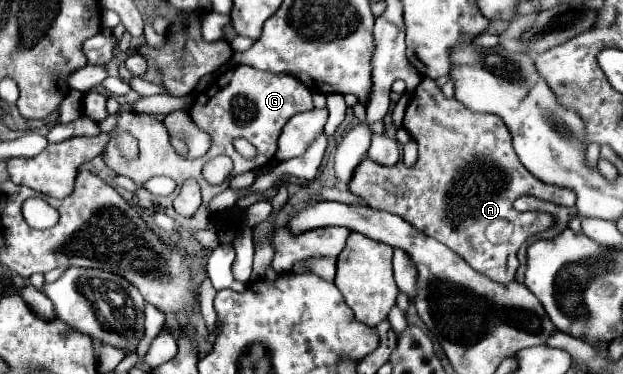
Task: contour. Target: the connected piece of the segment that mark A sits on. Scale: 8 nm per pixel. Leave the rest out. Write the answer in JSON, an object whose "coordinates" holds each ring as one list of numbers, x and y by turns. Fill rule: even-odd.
{"coordinates":[[423,79,419,87,413,91,413,97,407,105,403,127,418,144,417,163,413,167,405,167,401,161,393,167,383,167,369,157,365,157,351,183,347,183,347,191,361,197,369,207,383,209,387,213,401,215,407,223,415,229,427,233,429,237,437,237,443,245,463,257,475,271,487,275,497,283,509,283,515,279,517,271,517,251,519,247,539,231,545,231,553,225,553,217,545,213,519,213,513,209,513,201,521,195,533,195,543,201,551,201,557,205,573,207,575,193,563,187,545,185,535,179,519,161,511,145,511,133,505,123,491,113,471,113,463,103,455,101,453,97,447,99,439,85,431,79]]}

